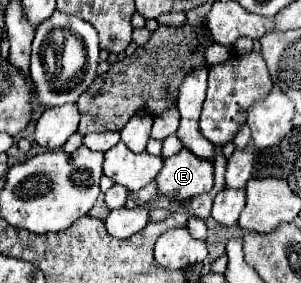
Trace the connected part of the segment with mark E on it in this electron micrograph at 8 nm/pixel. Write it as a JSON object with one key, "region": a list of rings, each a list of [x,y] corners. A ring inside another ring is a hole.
{"region":[[[181,149],[177,155],[165,159],[165,165],[163,165],[161,173],[157,175],[157,183],[159,183],[159,191],[165,197],[175,199],[175,201],[181,201],[181,199],[187,199],[187,197],[195,197],[195,195],[207,193],[213,187],[213,161],[199,159],[189,149]]]}

